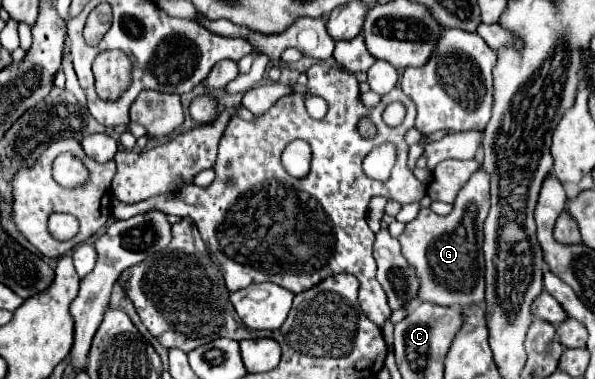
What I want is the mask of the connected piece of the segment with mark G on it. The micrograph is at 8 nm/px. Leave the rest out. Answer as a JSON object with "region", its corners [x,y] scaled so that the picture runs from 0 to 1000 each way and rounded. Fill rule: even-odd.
{"region":[[[807,441],[787,483],[773,499],[756,567],[739,573],[726,551],[706,551],[703,573],[689,583],[672,620],[676,673],[703,710],[709,763],[703,784],[729,805],[783,810],[813,794],[813,699],[810,699],[810,594],[824,551],[824,462]]]}

